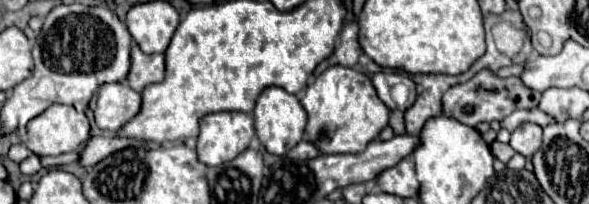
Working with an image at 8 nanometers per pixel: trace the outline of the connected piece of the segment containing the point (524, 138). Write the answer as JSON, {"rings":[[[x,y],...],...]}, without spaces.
{"rings":[[[522,124],[512,132],[510,146],[524,158],[532,158],[542,144],[542,128],[538,124]]]}

